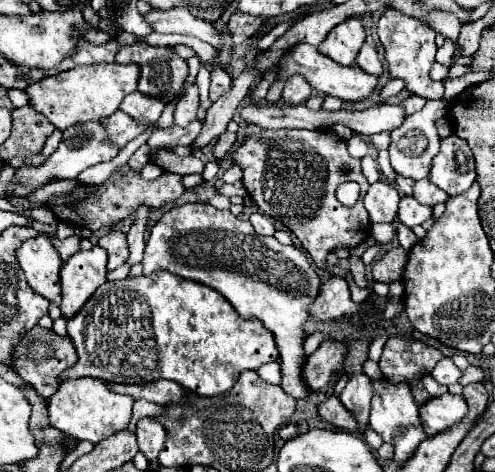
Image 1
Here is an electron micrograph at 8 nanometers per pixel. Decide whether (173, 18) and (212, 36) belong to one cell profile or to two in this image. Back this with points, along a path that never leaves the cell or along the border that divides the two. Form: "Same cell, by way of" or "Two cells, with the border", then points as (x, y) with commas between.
Same cell, by way of (192, 26)

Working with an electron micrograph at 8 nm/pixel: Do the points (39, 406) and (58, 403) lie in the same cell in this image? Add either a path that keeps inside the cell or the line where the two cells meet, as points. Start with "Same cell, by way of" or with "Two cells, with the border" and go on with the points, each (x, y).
Two cells, with the border (47, 400), (47, 412), (50, 425), (58, 429), (58, 431), (61, 431), (64, 435), (67, 435), (67, 439)

